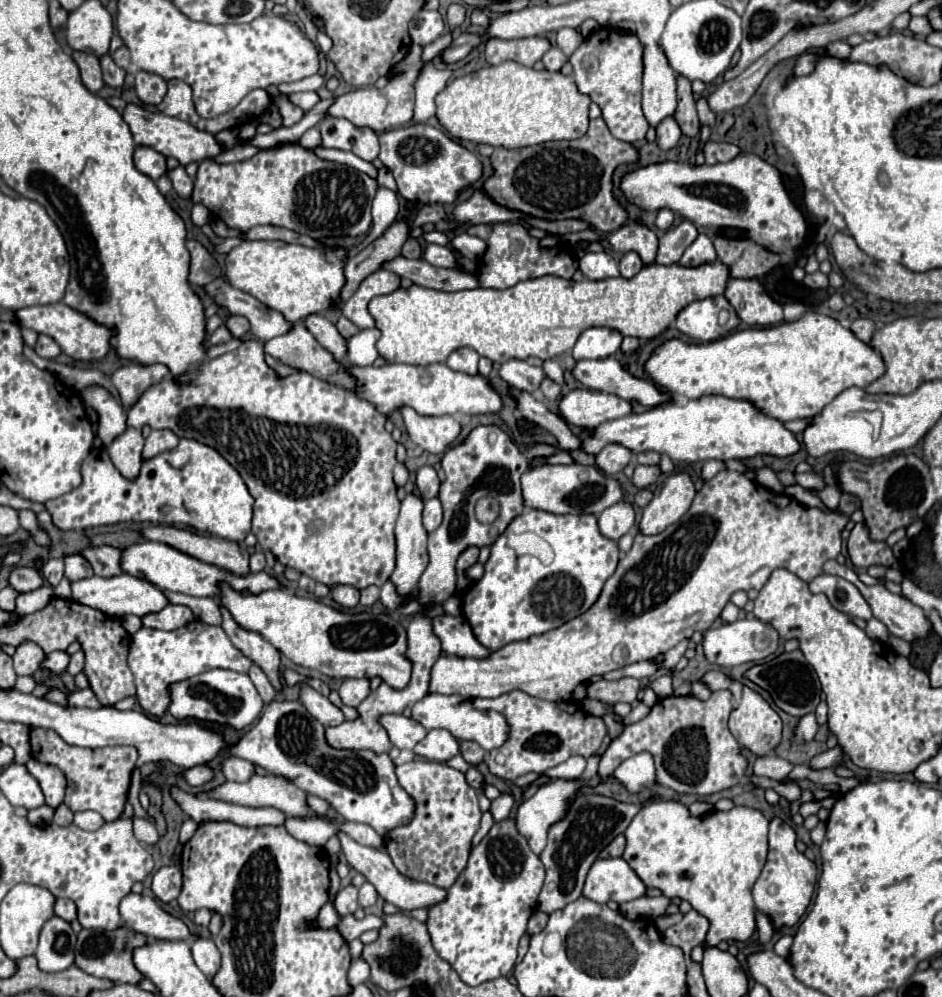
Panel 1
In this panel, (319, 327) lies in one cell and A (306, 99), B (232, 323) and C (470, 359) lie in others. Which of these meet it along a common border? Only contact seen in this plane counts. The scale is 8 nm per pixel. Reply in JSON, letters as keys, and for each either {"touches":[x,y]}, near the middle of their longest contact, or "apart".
{"A":"apart","B":"apart","C":"apart"}

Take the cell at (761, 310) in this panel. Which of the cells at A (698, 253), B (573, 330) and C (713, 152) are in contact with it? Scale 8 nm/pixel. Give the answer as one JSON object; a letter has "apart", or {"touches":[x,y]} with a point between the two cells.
{"A":"apart","B":{"touches":[726,285]},"C":"apart"}

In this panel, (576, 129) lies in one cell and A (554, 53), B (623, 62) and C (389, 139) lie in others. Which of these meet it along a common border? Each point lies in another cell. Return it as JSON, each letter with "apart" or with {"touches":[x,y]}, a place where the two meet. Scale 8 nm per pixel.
{"A":{"touches":[549,70]},"B":{"touches":[580,90]},"C":{"touches":[447,132]}}

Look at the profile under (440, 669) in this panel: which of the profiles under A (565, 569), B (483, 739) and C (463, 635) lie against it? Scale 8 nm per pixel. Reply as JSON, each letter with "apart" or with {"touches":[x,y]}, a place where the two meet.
{"A":{"touches":[567,620]},"B":{"touches":[451,694]},"C":{"touches":[466,657]}}

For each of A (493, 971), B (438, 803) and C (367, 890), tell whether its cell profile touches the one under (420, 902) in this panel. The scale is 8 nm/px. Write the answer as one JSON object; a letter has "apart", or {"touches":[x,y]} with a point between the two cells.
{"A":{"touches":[439,902]},"B":{"touches":[410,876]},"C":{"touches":[374,888]}}

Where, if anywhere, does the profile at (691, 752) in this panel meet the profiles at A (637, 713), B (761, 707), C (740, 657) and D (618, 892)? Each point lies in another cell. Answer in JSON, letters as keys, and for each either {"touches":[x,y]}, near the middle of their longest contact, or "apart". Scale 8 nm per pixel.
{"A":{"touches":[640,719]},"B":{"touches":[729,718]},"C":"apart","D":"apart"}

